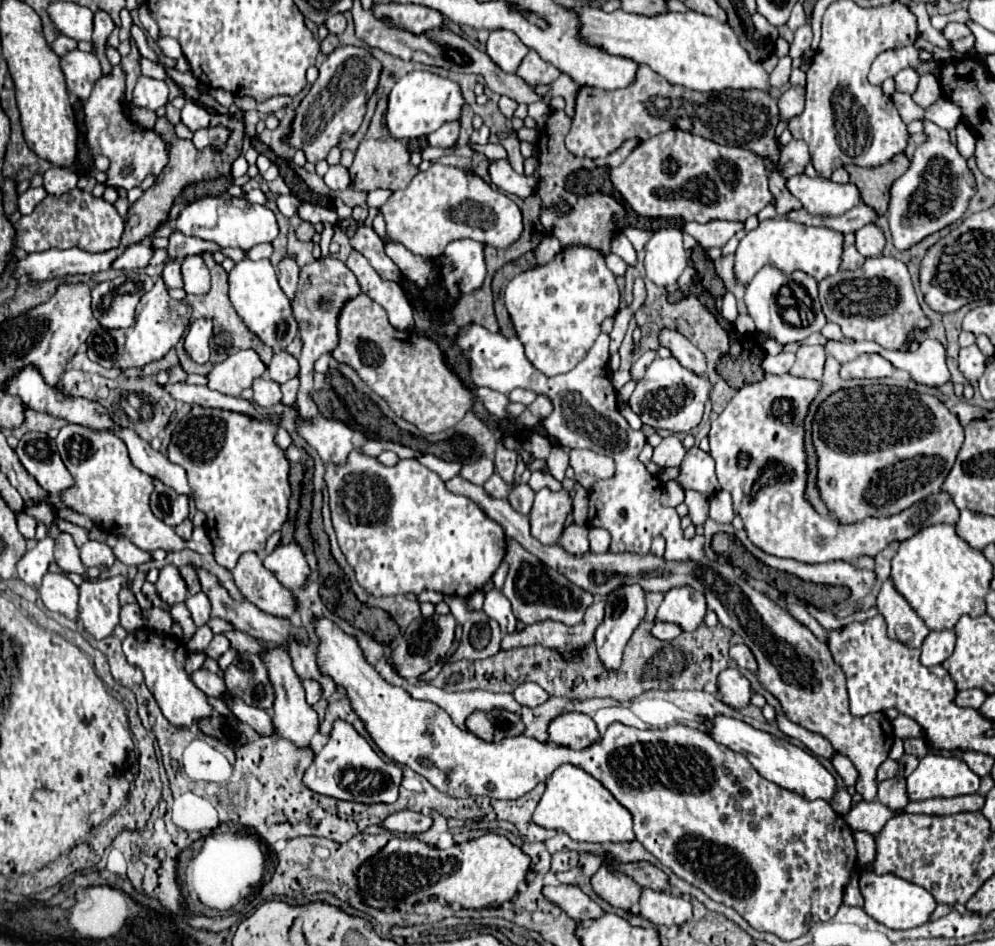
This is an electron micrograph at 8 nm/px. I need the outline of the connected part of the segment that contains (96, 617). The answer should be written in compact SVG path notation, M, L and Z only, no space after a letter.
M123 576L107 580L83 580L79 586L79 622L97 640L109 636L119 624L117 594L125 586Z

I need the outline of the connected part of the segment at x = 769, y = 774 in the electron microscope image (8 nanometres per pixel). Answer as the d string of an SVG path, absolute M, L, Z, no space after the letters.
M717 716L715 720L711 720L711 724L713 724L713 728L709 730L711 738L715 738L719 744L743 754L765 780L769 780L781 788L787 788L787 790L803 796L805 800L827 800L827 802L833 800L837 782L835 782L833 774L825 766L821 766L813 754L805 752L803 748L793 746L791 742L787 742L783 738L755 730L753 726L749 726L741 720L735 720L735 718Z

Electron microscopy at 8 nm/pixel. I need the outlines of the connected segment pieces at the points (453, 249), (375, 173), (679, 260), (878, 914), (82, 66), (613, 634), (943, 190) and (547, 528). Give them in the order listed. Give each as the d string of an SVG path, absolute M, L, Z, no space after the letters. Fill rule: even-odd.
M471 238L453 240L453 242L447 244L445 252L435 260L437 266L439 266L439 272L443 274L443 286L445 286L445 290L449 292L449 296L453 300L457 300L461 294L477 290L483 284L483 278L485 278L485 254L483 254L483 248L485 246L481 242L471 240ZM451 264L455 266L453 272L449 272Z
M381 98L377 102L377 110L371 118L369 130L363 138L363 142L359 144L357 152L355 152L355 160L353 166L349 168L351 174L351 188L353 190L377 190L377 188L389 188L389 190L401 190L407 188L407 184L413 180L413 176L419 172L417 166L411 164L409 160L409 150L401 140L395 140L389 136L387 128L385 128L385 110L387 110L387 98Z
M679 228L657 230L645 244L645 270L647 278L657 286L675 284L681 272L687 268L689 256L683 248Z
M871 868L867 872L859 874L859 888L861 888L861 896L865 900L863 910L871 918L875 918L877 922L885 924L891 930L907 930L907 928L925 924L937 906L935 898L925 888L911 884L895 874L875 874Z
M71 50L61 58L61 70L67 78L67 88L79 100L87 100L97 78L101 78L101 64L93 52Z
M623 584L623 588L617 588L615 592L611 592L611 596L605 596L605 620L595 632L595 644L597 644L599 658L607 668L613 668L613 670L619 668L623 648L631 638L631 634L635 632L635 628L643 622L645 610L647 610L645 592L643 588L639 588L639 584Z
M925 120L925 134L927 140L915 150L909 170L897 178L889 190L891 202L887 220L893 234L893 244L901 252L959 220L965 214L969 200L977 192L975 176L969 170L967 160L959 154L957 146L949 142L947 130Z
M541 488L539 492L535 493L533 510L529 516L531 522L531 534L533 536L546 536L551 539L550 545L558 543L559 532L565 526L565 516L571 512L571 498L569 494L553 494L549 488Z

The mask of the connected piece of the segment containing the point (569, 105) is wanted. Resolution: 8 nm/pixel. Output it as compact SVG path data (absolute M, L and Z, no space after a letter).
M561 74L551 86L541 86L537 88L537 92L543 98L551 98L551 96L561 96L565 100L565 112L567 116L573 116L575 112L575 94L579 90L579 84L575 84L575 80L571 80L567 74Z

